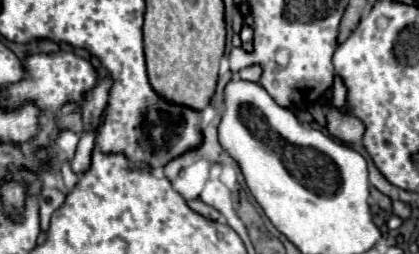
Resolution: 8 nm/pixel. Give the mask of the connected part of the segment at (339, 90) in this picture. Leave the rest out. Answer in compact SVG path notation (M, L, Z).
M336 77L334 87L332 87L332 105L336 109L340 109L340 107L346 105L346 87L344 87L344 83L342 83L340 77Z

